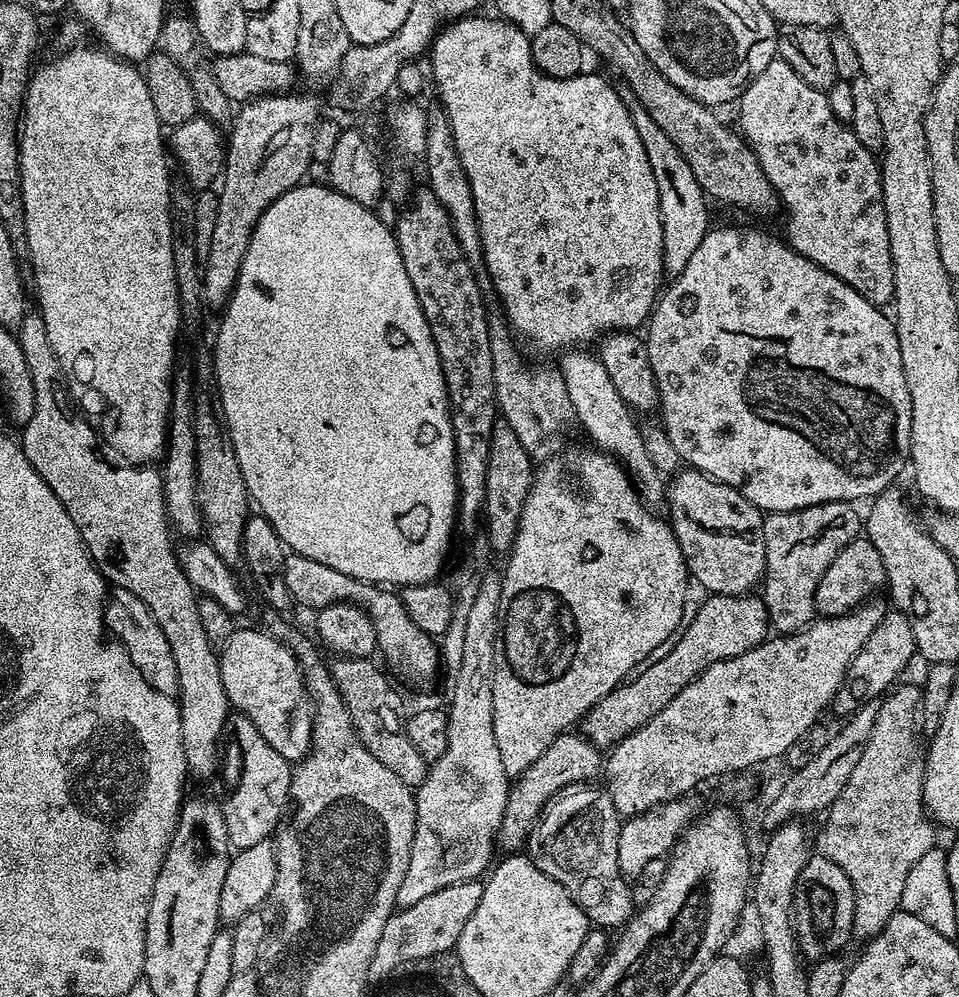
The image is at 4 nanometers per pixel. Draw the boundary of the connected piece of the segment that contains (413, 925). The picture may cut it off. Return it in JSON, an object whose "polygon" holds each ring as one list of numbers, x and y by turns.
{"polygon":[[483,879,463,880,454,886,434,890,434,894,414,902,414,906,393,911,386,926,382,926,382,938,378,938,374,946,374,958,370,958,368,971,369,981,384,980,403,964,411,966,422,958,453,951,462,930,466,930,466,922,470,922,474,910,478,910,478,902,482,902,483,889]]}

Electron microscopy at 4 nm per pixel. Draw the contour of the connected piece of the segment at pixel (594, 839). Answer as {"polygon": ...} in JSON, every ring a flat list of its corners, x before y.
{"polygon":[[585,782,552,797,534,825,535,832,527,841,526,852,542,874,554,878,554,882,564,887,566,894,570,894,595,927,619,929,634,915,629,881,618,866,618,834,622,817,608,791,592,786]]}

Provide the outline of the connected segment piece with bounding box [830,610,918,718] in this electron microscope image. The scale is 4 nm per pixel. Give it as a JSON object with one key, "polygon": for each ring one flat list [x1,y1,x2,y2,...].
{"polygon":[[899,610,885,611,882,622,874,626,874,634,866,638,866,646,854,654,854,662,850,662,842,686,834,694,831,711,836,711,840,718,851,718,859,708,879,701,901,679,899,676,907,670,912,655,915,657,917,652,916,635,910,630,908,617]]}

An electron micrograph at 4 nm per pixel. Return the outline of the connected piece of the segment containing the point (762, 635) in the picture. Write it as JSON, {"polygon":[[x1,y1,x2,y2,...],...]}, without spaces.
{"polygon":[[709,595,704,599,708,600,701,602,700,609,693,616,691,613,690,619,671,641,667,651,645,663,631,679,621,684,616,691,606,694,606,698,599,700,582,717,582,735,593,746,610,750,615,744,622,742,622,738,649,724,654,714,666,710,668,703,714,662,738,658,738,654,746,654,746,650,754,650,769,639,768,611,759,595]]}

